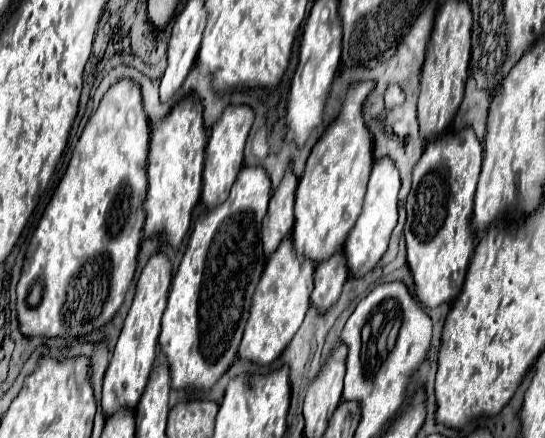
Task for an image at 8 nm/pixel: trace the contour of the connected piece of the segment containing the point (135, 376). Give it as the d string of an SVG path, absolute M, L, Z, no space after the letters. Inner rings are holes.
M160 252L154 254L148 264L144 266L138 284L136 284L136 294L132 308L126 316L124 328L120 332L118 344L114 348L110 366L104 376L104 388L102 388L102 408L106 416L116 414L120 408L134 410L138 406L138 400L146 388L154 358L156 358L156 344L158 344L158 334L160 334L160 320L166 308L168 300L168 290L172 282L172 264L170 260Z

